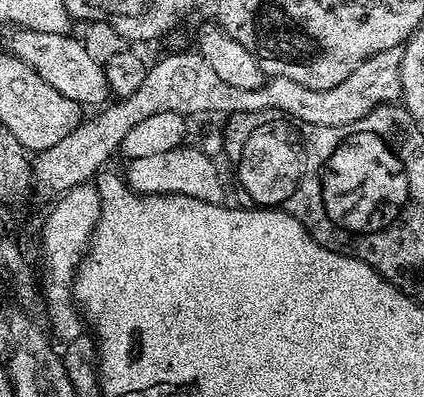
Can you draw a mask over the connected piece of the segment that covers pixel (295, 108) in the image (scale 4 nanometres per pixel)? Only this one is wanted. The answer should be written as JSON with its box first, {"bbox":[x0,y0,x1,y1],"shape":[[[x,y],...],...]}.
{"bbox":[31,50,401,200],"shape":[[[383,50],[375,56],[363,60],[363,64],[359,64],[359,68],[355,68],[355,72],[351,72],[351,76],[347,76],[347,80],[343,80],[343,84],[335,84],[335,88],[327,88],[326,90],[312,90],[295,80],[287,80],[287,76],[266,77],[261,86],[250,90],[235,88],[231,84],[225,84],[223,80],[219,80],[219,77],[215,76],[214,69],[205,62],[203,56],[198,52],[169,54],[166,58],[159,59],[154,66],[152,63],[146,69],[143,84],[139,84],[139,88],[135,88],[135,92],[131,92],[131,96],[110,101],[108,105],[94,113],[97,114],[94,118],[86,117],[71,132],[67,132],[67,136],[63,136],[63,140],[59,140],[59,144],[55,144],[55,148],[36,151],[31,162],[33,170],[31,186],[36,197],[38,194],[41,198],[53,200],[71,188],[86,185],[90,181],[89,177],[124,144],[125,137],[128,139],[132,135],[135,124],[143,124],[143,120],[147,120],[147,116],[155,116],[155,112],[160,110],[186,116],[192,116],[195,113],[201,113],[204,116],[211,116],[211,114],[230,116],[235,113],[275,109],[281,110],[290,118],[296,118],[300,122],[311,125],[351,125],[353,122],[361,123],[363,118],[377,106],[384,106],[385,103],[396,103],[400,96],[401,55],[397,50]]]}

